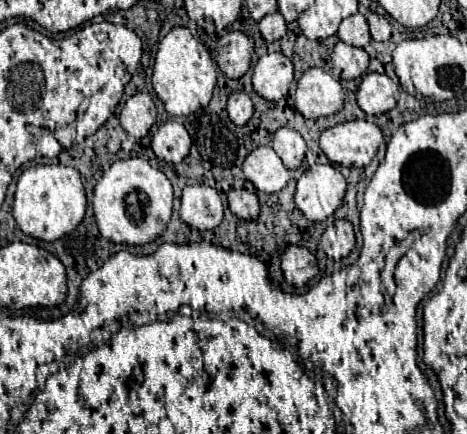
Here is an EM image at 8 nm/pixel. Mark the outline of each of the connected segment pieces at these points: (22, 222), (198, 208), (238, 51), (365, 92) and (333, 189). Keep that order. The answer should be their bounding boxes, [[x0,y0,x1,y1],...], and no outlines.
[[12,165,86,241],[180,185,222,229],[216,31,254,79],[356,73,398,115],[294,165,346,223]]

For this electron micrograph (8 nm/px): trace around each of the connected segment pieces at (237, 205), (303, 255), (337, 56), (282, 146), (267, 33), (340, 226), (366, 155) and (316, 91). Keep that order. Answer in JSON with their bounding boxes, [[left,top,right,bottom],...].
[[228,189,258,219],[280,245,318,287],[332,41,368,81],[272,127,306,169],[258,11,286,41],[322,219,354,259],[320,119,384,167],[294,69,346,117]]

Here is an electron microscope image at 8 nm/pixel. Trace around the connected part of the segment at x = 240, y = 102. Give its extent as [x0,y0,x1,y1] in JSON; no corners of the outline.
[228,91,254,125]

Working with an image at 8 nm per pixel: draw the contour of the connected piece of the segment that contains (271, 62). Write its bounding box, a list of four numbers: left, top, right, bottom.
[252,53,294,101]

